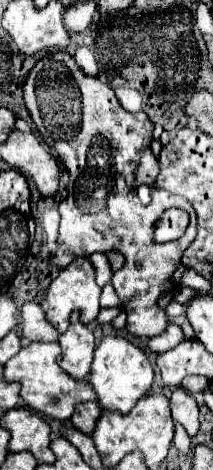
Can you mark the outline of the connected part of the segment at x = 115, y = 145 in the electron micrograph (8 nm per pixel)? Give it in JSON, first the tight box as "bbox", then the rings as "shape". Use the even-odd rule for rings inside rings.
{"bbox":[22,51,196,337],"shape":[[[48,51],[38,59],[26,77],[22,93],[24,105],[38,133],[70,175],[68,191],[72,195],[60,203],[58,249],[48,259],[50,265],[64,269],[74,261],[74,257],[88,257],[94,251],[120,251],[126,261],[122,269],[112,275],[112,285],[126,309],[128,331],[138,337],[164,333],[168,317],[158,305],[158,297],[164,291],[180,287],[180,277],[186,271],[180,257],[196,237],[196,213],[190,211],[190,225],[182,239],[170,243],[156,243],[154,227],[146,219],[140,219],[134,181],[140,157],[153,140],[152,121],[144,111],[130,113],[122,109],[112,85],[80,71],[74,57],[66,51]],[[96,191],[106,195],[104,209],[84,211],[76,201],[76,193],[84,195]],[[144,221],[146,225],[142,225]],[[174,277],[176,281],[172,281]]]}

